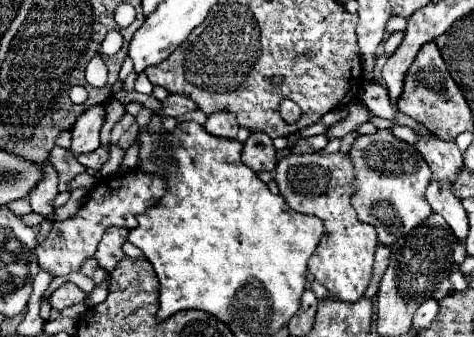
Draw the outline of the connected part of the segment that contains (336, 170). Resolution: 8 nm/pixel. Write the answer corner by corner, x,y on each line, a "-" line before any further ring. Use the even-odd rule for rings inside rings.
287,153
275,169
275,183
285,197
287,205
297,213
315,215
323,221
325,233
307,261
309,273
327,287
327,291
341,301
357,301
363,297
369,281
377,235
371,225
357,219
351,207
351,191
355,191
355,173
349,155
343,153

